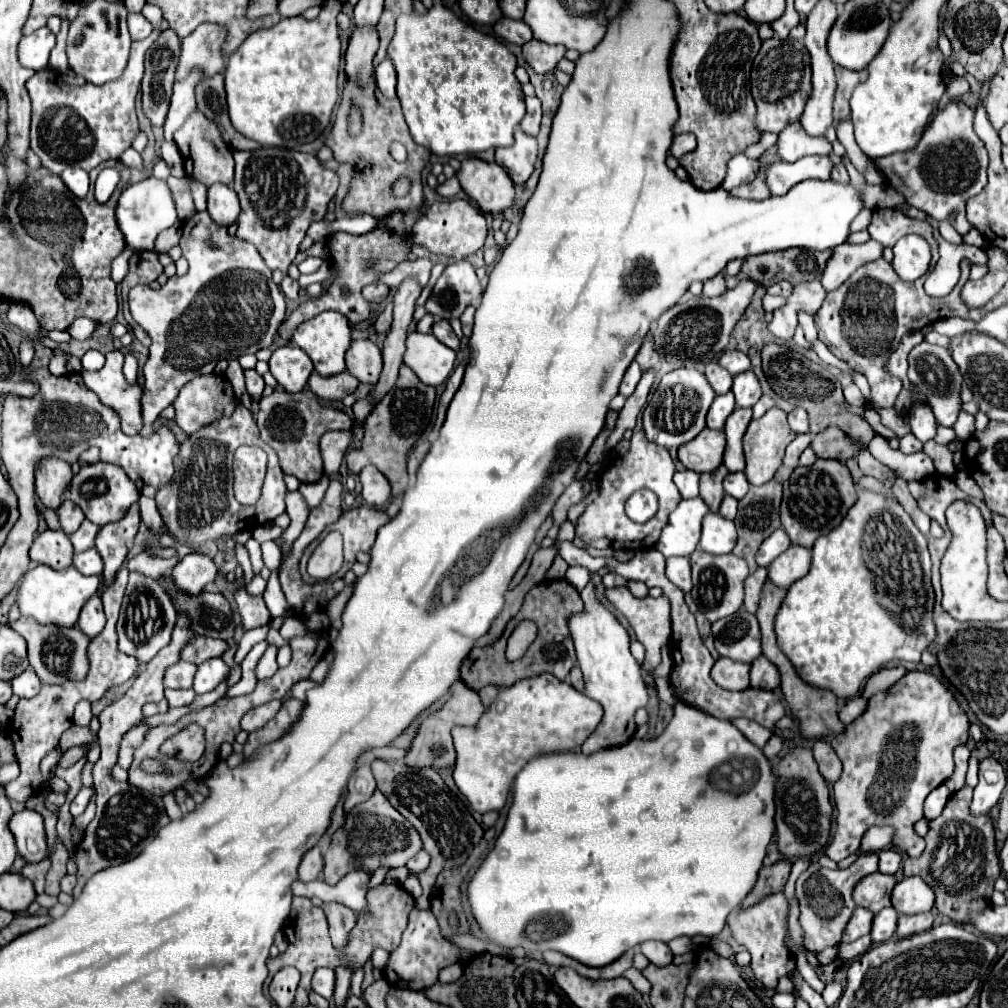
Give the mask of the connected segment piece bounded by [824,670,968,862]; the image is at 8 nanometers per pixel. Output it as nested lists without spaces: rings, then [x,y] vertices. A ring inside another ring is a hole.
[[[914,670],[900,678],[888,692],[876,694],[868,700],[868,710],[846,726],[842,734],[836,734],[830,744],[836,750],[838,758],[844,764],[842,776],[834,784],[834,802],[836,802],[836,830],[832,840],[824,848],[824,854],[840,862],[850,854],[856,854],[860,848],[862,834],[876,824],[888,824],[896,828],[892,844],[906,852],[908,856],[920,856],[924,850],[924,838],[914,832],[914,824],[924,816],[922,804],[924,798],[938,788],[954,772],[952,752],[956,746],[966,744],[968,740],[968,716],[958,704],[958,700],[948,692],[948,688],[928,672]]]

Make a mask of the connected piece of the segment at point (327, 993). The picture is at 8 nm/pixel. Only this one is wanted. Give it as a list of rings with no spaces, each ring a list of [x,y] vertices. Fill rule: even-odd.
[[[316,970],[312,978],[312,990],[330,1000],[334,994],[334,970]]]

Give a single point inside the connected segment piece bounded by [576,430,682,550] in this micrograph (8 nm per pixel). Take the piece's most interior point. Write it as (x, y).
(646, 465)

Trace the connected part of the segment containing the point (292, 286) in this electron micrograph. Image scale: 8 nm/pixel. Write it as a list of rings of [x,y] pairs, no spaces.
[[[284,278],[280,286],[282,286],[282,292],[284,292],[284,296],[286,296],[288,300],[292,300],[292,302],[296,302],[296,300],[298,300],[298,286],[296,286],[296,282],[294,282],[294,280]]]

